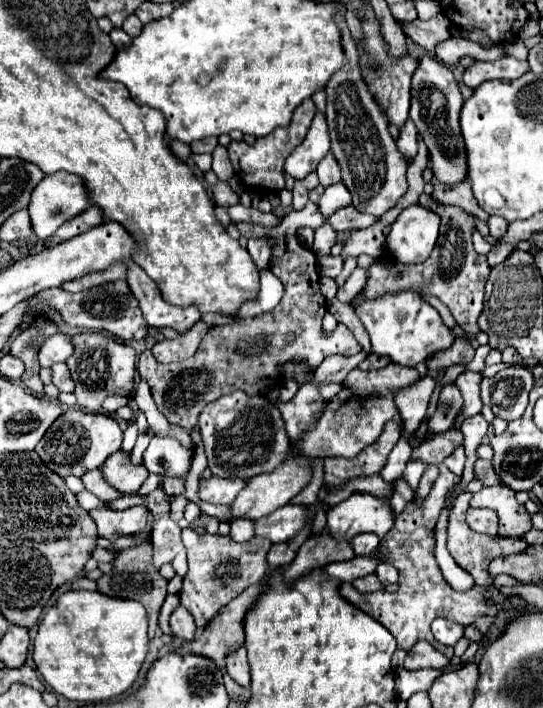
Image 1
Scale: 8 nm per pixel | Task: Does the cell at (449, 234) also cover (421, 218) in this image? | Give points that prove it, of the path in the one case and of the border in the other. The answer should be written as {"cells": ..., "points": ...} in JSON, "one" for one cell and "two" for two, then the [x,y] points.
{"cells":"two","points":[[389,255],[403,264],[418,264],[429,259],[439,237],[441,219],[438,214],[427,208]]}

